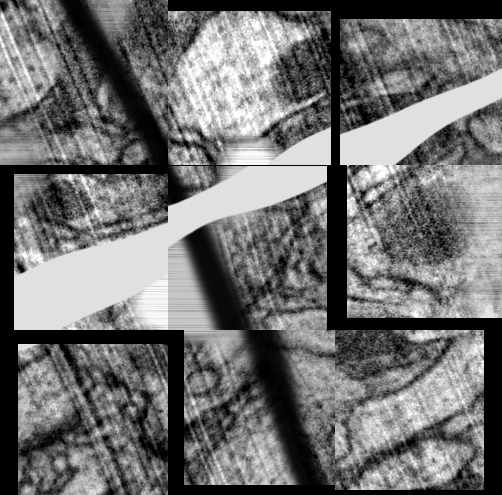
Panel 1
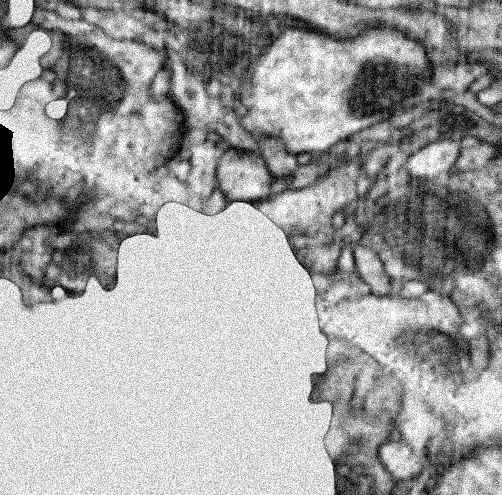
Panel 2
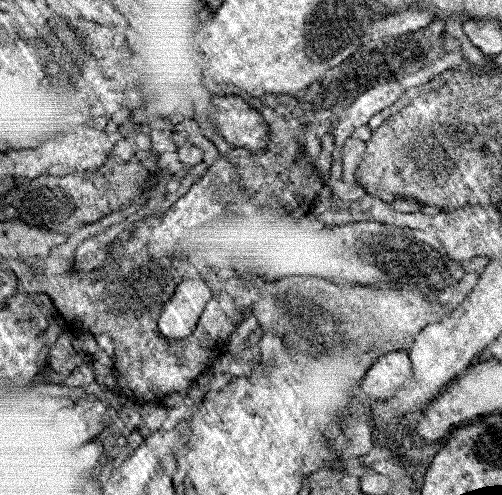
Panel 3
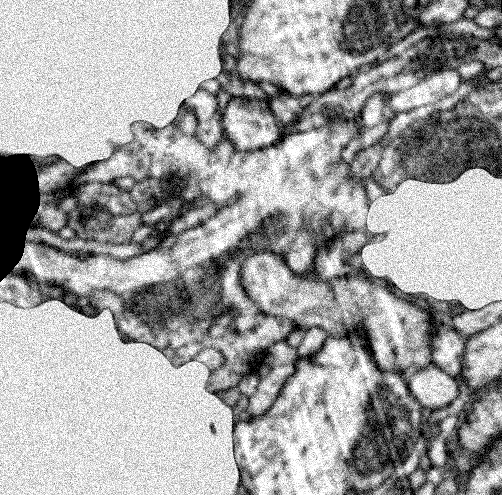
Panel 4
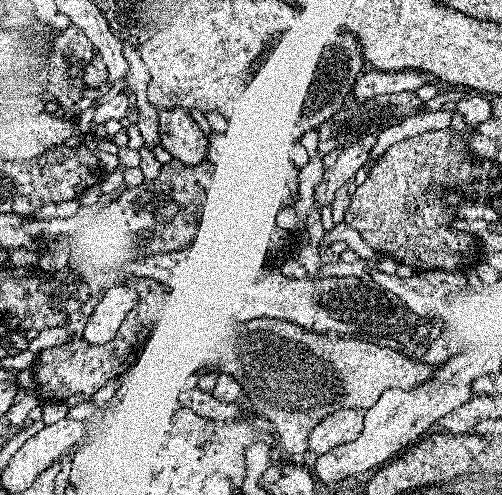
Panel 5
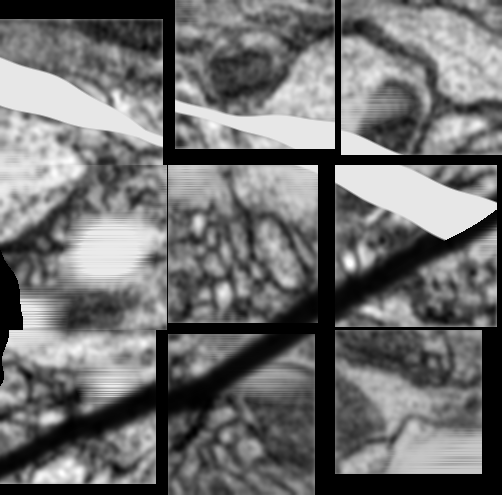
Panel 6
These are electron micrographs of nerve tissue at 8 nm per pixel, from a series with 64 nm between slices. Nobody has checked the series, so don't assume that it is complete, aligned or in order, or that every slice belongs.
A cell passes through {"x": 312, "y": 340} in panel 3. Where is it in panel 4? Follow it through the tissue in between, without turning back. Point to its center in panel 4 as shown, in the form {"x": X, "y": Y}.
{"x": 399, "y": 334}

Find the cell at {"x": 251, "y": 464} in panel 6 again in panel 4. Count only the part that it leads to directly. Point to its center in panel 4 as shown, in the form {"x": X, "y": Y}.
{"x": 309, "y": 347}

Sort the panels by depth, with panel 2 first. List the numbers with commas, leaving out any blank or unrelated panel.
2, 4, 1, 3, 5, 6

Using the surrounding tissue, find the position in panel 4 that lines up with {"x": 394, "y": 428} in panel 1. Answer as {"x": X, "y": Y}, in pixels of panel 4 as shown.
{"x": 494, "y": 364}

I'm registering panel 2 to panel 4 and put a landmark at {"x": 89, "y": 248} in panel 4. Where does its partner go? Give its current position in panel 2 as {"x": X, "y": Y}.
{"x": 71, "y": 287}

